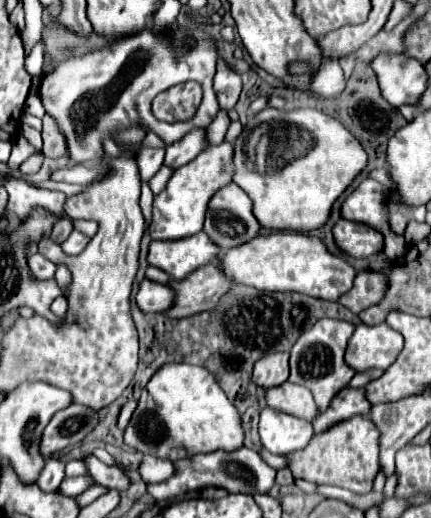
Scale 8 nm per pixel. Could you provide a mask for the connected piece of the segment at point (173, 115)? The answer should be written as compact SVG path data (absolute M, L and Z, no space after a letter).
M195 81L181 83L155 97L153 113L157 119L169 123L187 121L195 115L197 107L201 105L201 99L203 99L203 89L199 83Z

